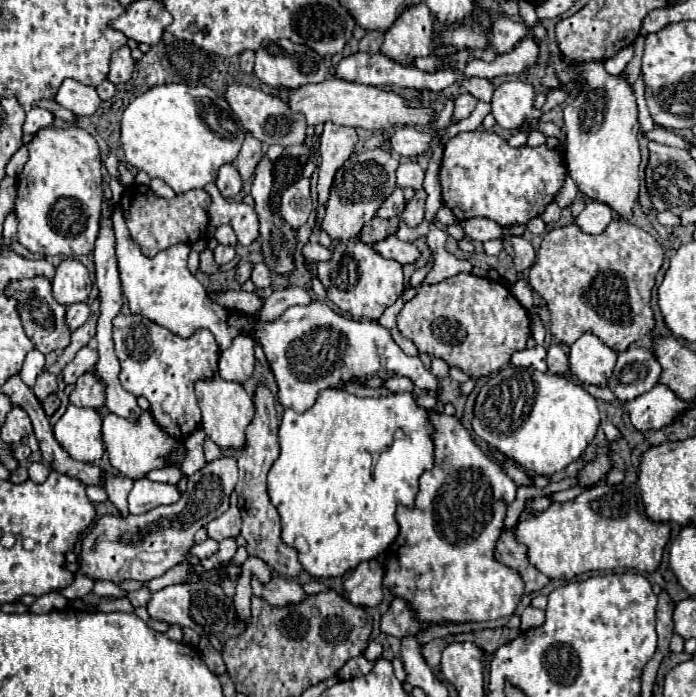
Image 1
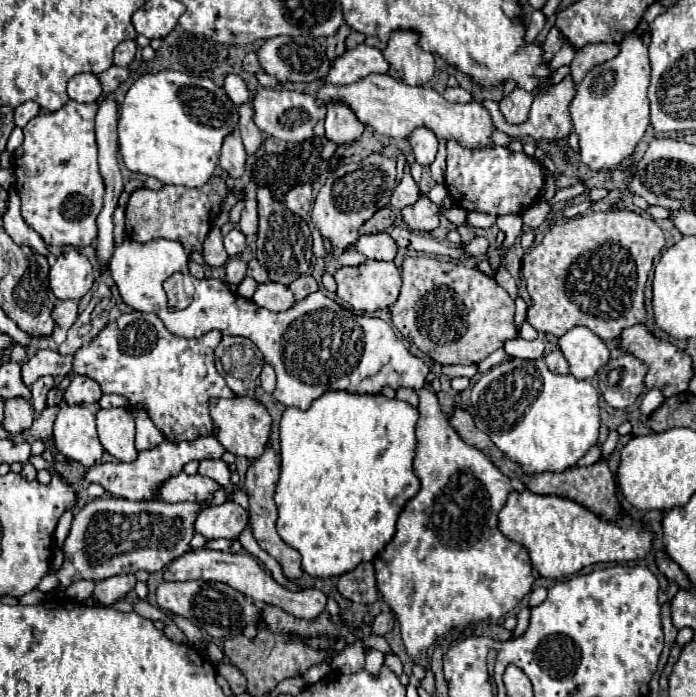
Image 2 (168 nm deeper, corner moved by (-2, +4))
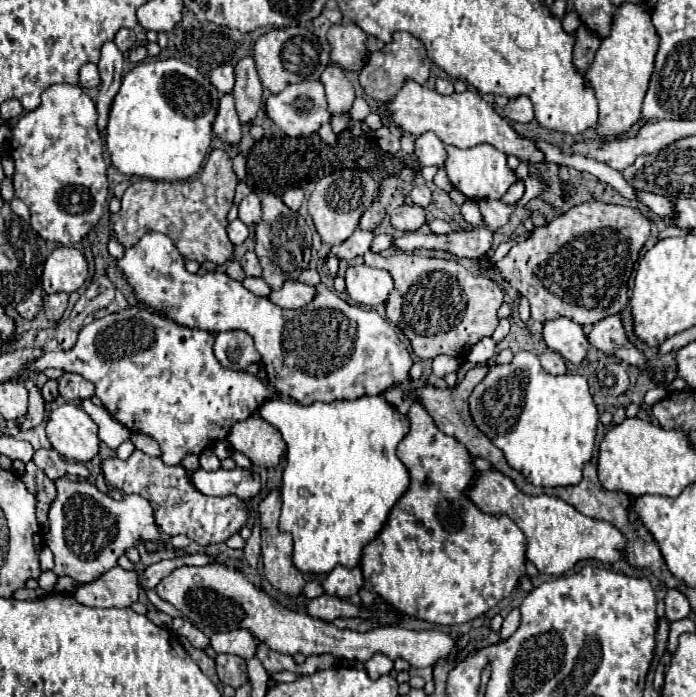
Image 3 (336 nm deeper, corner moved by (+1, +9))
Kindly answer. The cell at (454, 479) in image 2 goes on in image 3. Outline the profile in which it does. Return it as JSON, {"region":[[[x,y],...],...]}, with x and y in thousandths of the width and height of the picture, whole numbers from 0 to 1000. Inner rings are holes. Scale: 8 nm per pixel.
{"region":[[[595,575],[589,581],[589,590],[586,590],[586,604],[589,604],[589,618],[586,624],[575,633],[572,638],[572,656],[575,661],[583,667],[586,679],[589,679],[589,699],[586,704],[572,716],[572,722],[563,727],[560,739],[557,739],[557,747],[552,750],[552,756],[546,759],[546,765],[540,768],[540,773],[534,773],[526,785],[523,785],[523,793],[520,793],[520,802],[517,802],[517,816],[520,816],[520,825],[526,834],[534,836],[537,848],[555,862],[560,865],[569,877],[575,877],[578,882],[586,882],[586,885],[601,885],[601,888],[609,888],[609,891],[618,891],[618,894],[629,894],[629,897],[661,897],[661,894],[670,894],[670,891],[678,891],[684,888],[687,882],[695,882],[701,879],[716,862],[721,862],[724,857],[730,857],[736,851],[736,845],[744,839],[744,831],[753,825],[756,813],[753,813],[753,805],[756,805],[756,770],[753,765],[744,759],[744,753],[733,745],[733,742],[724,742],[724,739],[698,739],[693,736],[678,719],[672,719],[670,713],[670,702],[675,699],[678,693],[678,684],[681,684],[681,667],[678,667],[678,656],[672,650],[672,644],[658,636],[652,627],[644,627],[641,621],[635,621],[621,598],[615,595],[615,590],[601,578]]]}

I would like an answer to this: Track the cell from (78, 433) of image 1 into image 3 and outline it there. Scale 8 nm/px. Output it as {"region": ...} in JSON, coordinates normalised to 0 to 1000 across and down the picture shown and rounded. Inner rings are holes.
{"region":[[[112,581],[80,584],[69,598],[66,624],[95,661],[126,664],[141,653],[141,613]]]}

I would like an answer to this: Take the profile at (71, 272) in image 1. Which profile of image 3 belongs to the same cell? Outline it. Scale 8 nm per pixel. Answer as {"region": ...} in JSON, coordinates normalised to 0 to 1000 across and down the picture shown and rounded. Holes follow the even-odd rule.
{"region":[[[80,354],[63,377],[63,420],[103,420],[118,412],[126,397],[126,377],[106,354]]]}

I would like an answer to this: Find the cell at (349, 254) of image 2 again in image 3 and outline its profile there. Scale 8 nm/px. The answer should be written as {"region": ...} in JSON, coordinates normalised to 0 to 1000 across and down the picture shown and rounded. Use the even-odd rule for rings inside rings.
{"region":[[[529,360],[522,367],[526,380],[555,386],[566,400],[566,418],[555,432],[555,455],[569,463],[580,481],[589,486],[592,501],[606,515],[624,515],[626,509],[647,509],[647,512],[670,512],[672,504],[693,486],[710,478],[716,469],[713,446],[724,435],[724,420],[718,409],[701,400],[693,392],[678,392],[667,380],[655,374],[609,369],[598,363],[569,363],[560,369],[546,369],[546,364]]]}

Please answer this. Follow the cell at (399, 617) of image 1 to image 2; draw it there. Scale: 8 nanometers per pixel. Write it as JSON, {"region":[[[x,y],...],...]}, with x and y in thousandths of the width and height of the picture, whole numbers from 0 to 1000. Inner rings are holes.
{"region":[[[547,878],[536,890],[536,907],[550,912],[550,910],[556,910],[565,901],[565,895],[568,895],[568,881],[565,878]]]}

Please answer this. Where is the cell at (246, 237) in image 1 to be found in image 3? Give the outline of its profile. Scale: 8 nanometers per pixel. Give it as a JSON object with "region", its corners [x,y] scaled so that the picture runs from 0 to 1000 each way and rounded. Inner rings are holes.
{"region":[[[368,277],[353,280],[345,288],[345,303],[342,311],[353,320],[353,323],[368,323],[376,314],[376,297],[374,297],[374,283]]]}

